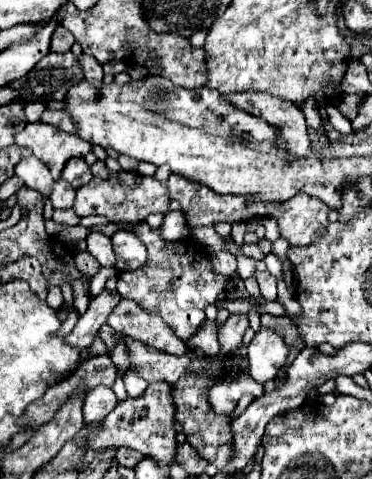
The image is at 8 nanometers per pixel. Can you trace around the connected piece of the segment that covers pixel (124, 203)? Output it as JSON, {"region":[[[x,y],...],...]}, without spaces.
{"region":[[[115,172],[107,180],[93,178],[89,184],[81,186],[75,196],[73,212],[77,216],[91,216],[101,214],[107,216],[111,222],[129,222],[139,224],[153,212],[165,212],[169,206],[169,192],[165,182],[157,182],[155,178],[141,176],[137,172]]]}

